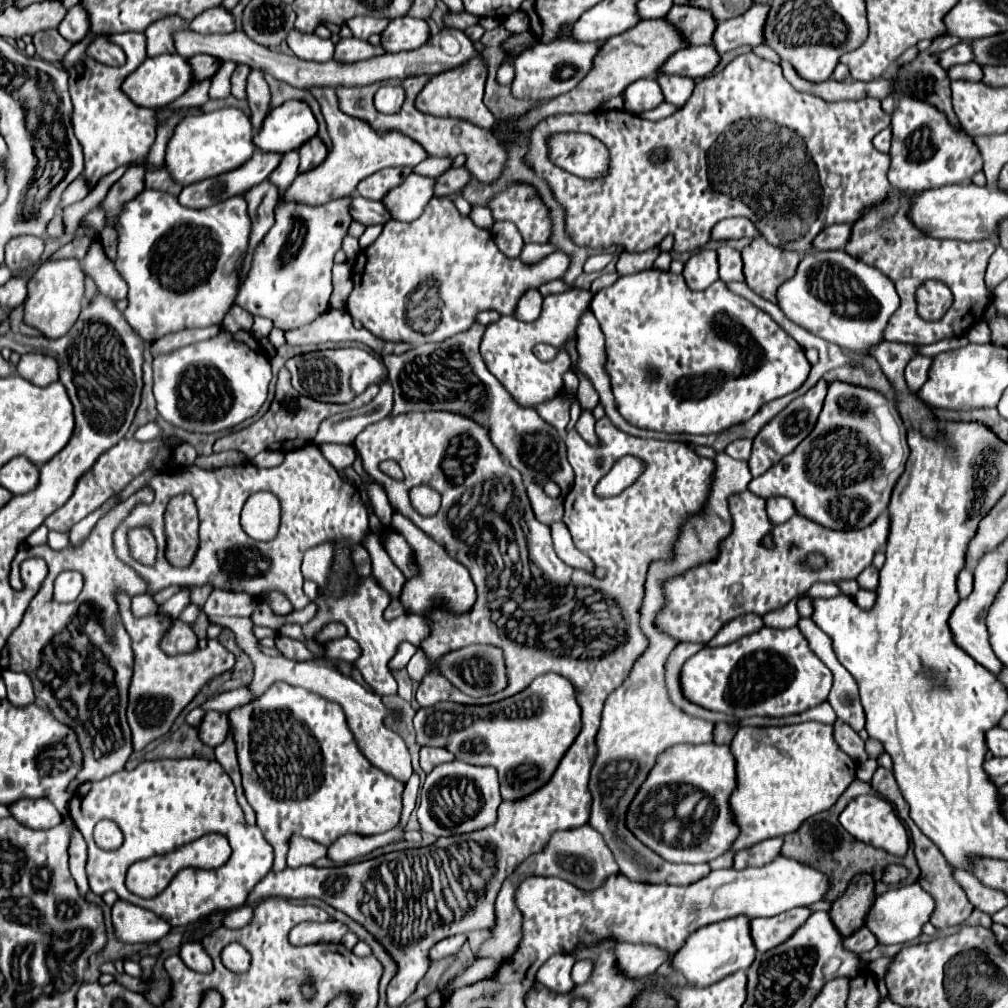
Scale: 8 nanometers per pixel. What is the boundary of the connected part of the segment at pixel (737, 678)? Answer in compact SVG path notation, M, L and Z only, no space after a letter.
M798 628L762 630L718 648L702 648L688 658L680 672L680 688L686 700L706 710L722 712L738 720L750 716L792 716L824 702L832 688L832 674L808 648Z

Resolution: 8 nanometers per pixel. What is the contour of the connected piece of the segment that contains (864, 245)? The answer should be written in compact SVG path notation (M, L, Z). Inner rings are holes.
M892 196L886 204L866 210L866 214L854 224L852 238L846 244L846 252L860 262L878 268L884 276L888 276L900 298L902 304L890 318L886 326L884 338L890 342L908 342L908 344L932 344L944 338L962 336L974 322L982 320L986 306L992 300L992 294L984 286L984 272L988 258L996 250L990 238L964 242L964 240L938 240L922 234L908 218L910 196ZM924 280L942 280L950 286L954 294L954 304L938 322L926 322L916 314L916 300L914 290Z

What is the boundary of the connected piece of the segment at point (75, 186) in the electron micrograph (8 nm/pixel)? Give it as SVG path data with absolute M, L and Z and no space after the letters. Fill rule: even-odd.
M78 176L78 178L76 178L72 184L68 184L66 190L62 192L62 198L60 198L60 210L64 210L64 208L68 208L70 204L82 200L88 192L90 192L90 190L88 190L88 186L86 186L86 180L84 180L82 176Z

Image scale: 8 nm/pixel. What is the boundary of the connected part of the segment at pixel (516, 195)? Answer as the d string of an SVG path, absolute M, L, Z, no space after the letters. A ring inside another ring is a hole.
M510 186L506 192L498 194L490 202L494 220L510 220L518 226L524 242L546 242L550 236L550 220L548 220L548 210L536 196L534 188L530 186Z

